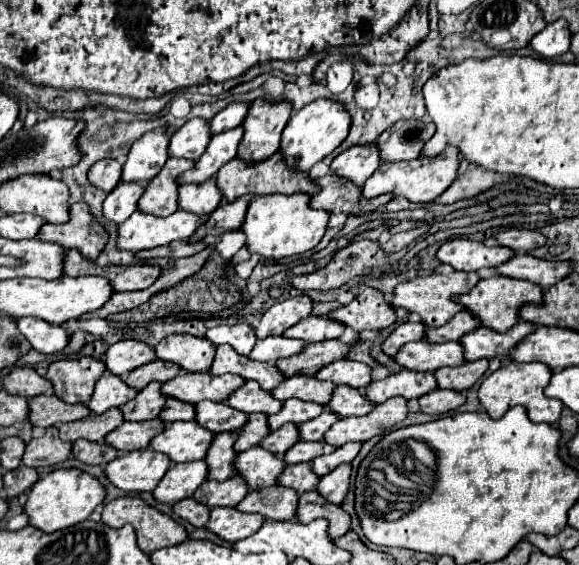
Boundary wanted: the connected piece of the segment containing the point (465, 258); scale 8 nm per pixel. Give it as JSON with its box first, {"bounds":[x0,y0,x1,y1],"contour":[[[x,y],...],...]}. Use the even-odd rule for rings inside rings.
{"bounds":[437,239,515,271],"contour":[[[449,239],[437,249],[437,259],[457,271],[479,271],[509,261],[515,253],[501,245],[485,245],[469,239]]]}

